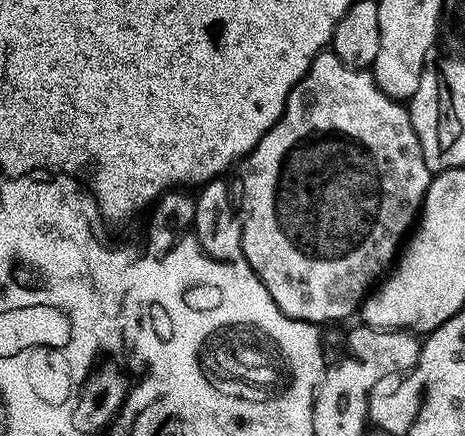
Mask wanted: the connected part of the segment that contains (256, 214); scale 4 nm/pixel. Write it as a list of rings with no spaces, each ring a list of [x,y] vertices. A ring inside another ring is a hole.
[[[331,50],[316,55],[306,74],[288,95],[278,122],[244,157],[242,167],[244,169],[240,172],[240,184],[244,187],[244,193],[241,196],[239,193],[238,196],[238,215],[242,226],[243,263],[255,270],[256,277],[266,286],[282,314],[295,320],[304,320],[307,324],[312,324],[312,318],[320,316],[320,308],[322,316],[328,319],[328,314],[324,314],[326,296],[322,290],[316,290],[318,284],[340,282],[348,286],[354,274],[356,300],[358,294],[362,294],[362,288],[366,290],[366,286],[374,286],[393,267],[406,237],[417,223],[424,206],[424,195],[427,194],[434,175],[426,166],[426,158],[422,158],[422,146],[418,142],[418,134],[407,107],[401,101],[386,95],[376,84],[376,77],[371,71],[343,64]],[[316,126],[338,128],[352,136],[358,136],[372,148],[384,174],[380,180],[384,184],[386,204],[382,202],[378,220],[380,224],[376,224],[366,246],[348,256],[348,260],[340,260],[342,264],[312,262],[302,258],[280,234],[272,210],[274,180],[286,148]]]

